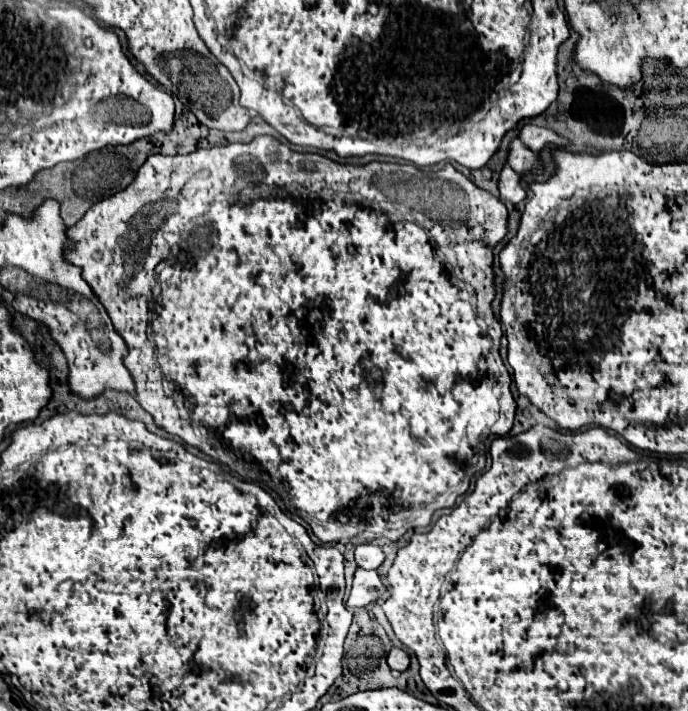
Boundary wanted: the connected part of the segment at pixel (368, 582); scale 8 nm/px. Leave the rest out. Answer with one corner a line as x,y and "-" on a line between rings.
357,568
353,578
353,588
349,594
349,606
363,608
367,604
373,604
383,592
383,582
379,580
379,574
375,570

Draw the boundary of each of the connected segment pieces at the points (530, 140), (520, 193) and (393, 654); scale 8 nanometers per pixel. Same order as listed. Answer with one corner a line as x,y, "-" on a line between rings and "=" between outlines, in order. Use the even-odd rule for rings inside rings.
525,124
519,132
519,140
529,150
535,150
535,152
539,152
545,144
551,144
551,146
563,146
565,144
565,140
559,138
553,130
547,130
547,128
541,128
535,124
=
503,166
499,176
499,198
511,204
519,204
525,198
525,190
519,184
519,174
515,174
509,166
=
391,648
391,652
387,654
387,664
391,670
407,670
409,668
409,654
401,648

